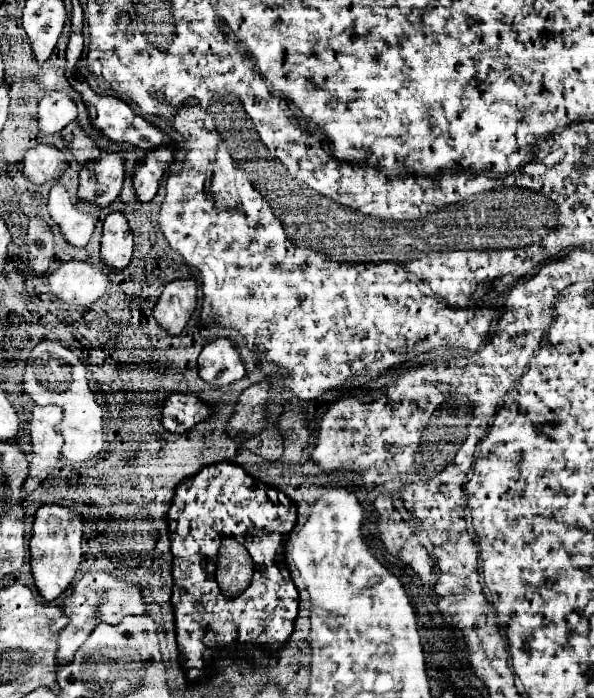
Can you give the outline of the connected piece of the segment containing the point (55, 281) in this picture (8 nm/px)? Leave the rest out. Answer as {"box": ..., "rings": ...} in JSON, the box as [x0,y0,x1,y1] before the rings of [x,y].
{"box":[48,259,112,309],"rings":[[[76,259],[62,263],[54,273],[48,275],[48,281],[50,293],[84,309],[98,301],[112,287],[104,265],[92,265],[90,261]]]}

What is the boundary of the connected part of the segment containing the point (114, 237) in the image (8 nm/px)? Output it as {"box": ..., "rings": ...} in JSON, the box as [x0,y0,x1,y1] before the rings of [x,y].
{"box":[100,211,134,269],"rings":[[[120,211],[110,213],[104,219],[104,235],[100,249],[102,261],[114,269],[122,269],[130,263],[132,247],[134,247],[134,235],[130,231],[128,219]]]}

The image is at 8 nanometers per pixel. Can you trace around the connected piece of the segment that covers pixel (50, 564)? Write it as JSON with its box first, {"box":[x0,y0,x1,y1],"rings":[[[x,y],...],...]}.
{"box":[30,505,84,601],"rings":[[[40,505],[34,513],[34,527],[30,537],[30,565],[34,583],[38,587],[38,593],[46,601],[58,599],[72,583],[80,559],[82,559],[82,539],[84,539],[84,519],[82,515],[74,513],[66,505]]]}

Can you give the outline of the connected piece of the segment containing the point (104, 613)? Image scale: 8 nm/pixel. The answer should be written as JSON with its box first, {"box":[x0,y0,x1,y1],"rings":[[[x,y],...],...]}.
{"box":[56,571,146,663],"rings":[[[90,571],[84,577],[80,577],[72,585],[72,589],[66,593],[66,599],[62,603],[62,611],[70,617],[70,623],[60,633],[60,645],[58,645],[56,661],[58,663],[70,663],[74,653],[78,651],[78,647],[88,639],[88,635],[94,631],[94,627],[100,621],[114,625],[116,621],[120,621],[126,615],[144,615],[146,613],[146,601],[144,601],[142,589],[138,585],[120,581],[120,579],[112,577],[112,573]]]}

